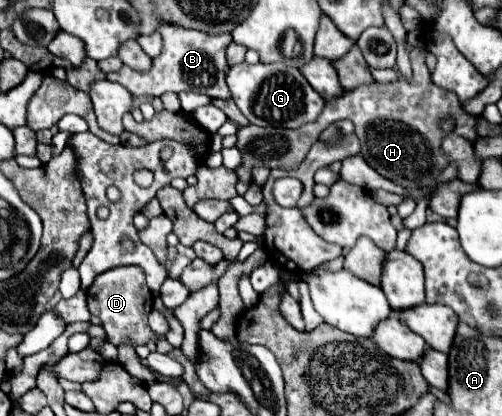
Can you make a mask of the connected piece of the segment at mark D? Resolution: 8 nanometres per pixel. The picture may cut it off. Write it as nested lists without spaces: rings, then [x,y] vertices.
[[[124,266],[112,268],[100,274],[94,284],[86,292],[88,296],[88,310],[92,316],[102,320],[102,328],[106,330],[110,342],[114,346],[120,344],[148,344],[150,340],[158,342],[160,336],[148,330],[148,314],[152,310],[152,292],[146,286],[146,274],[140,266]]]

